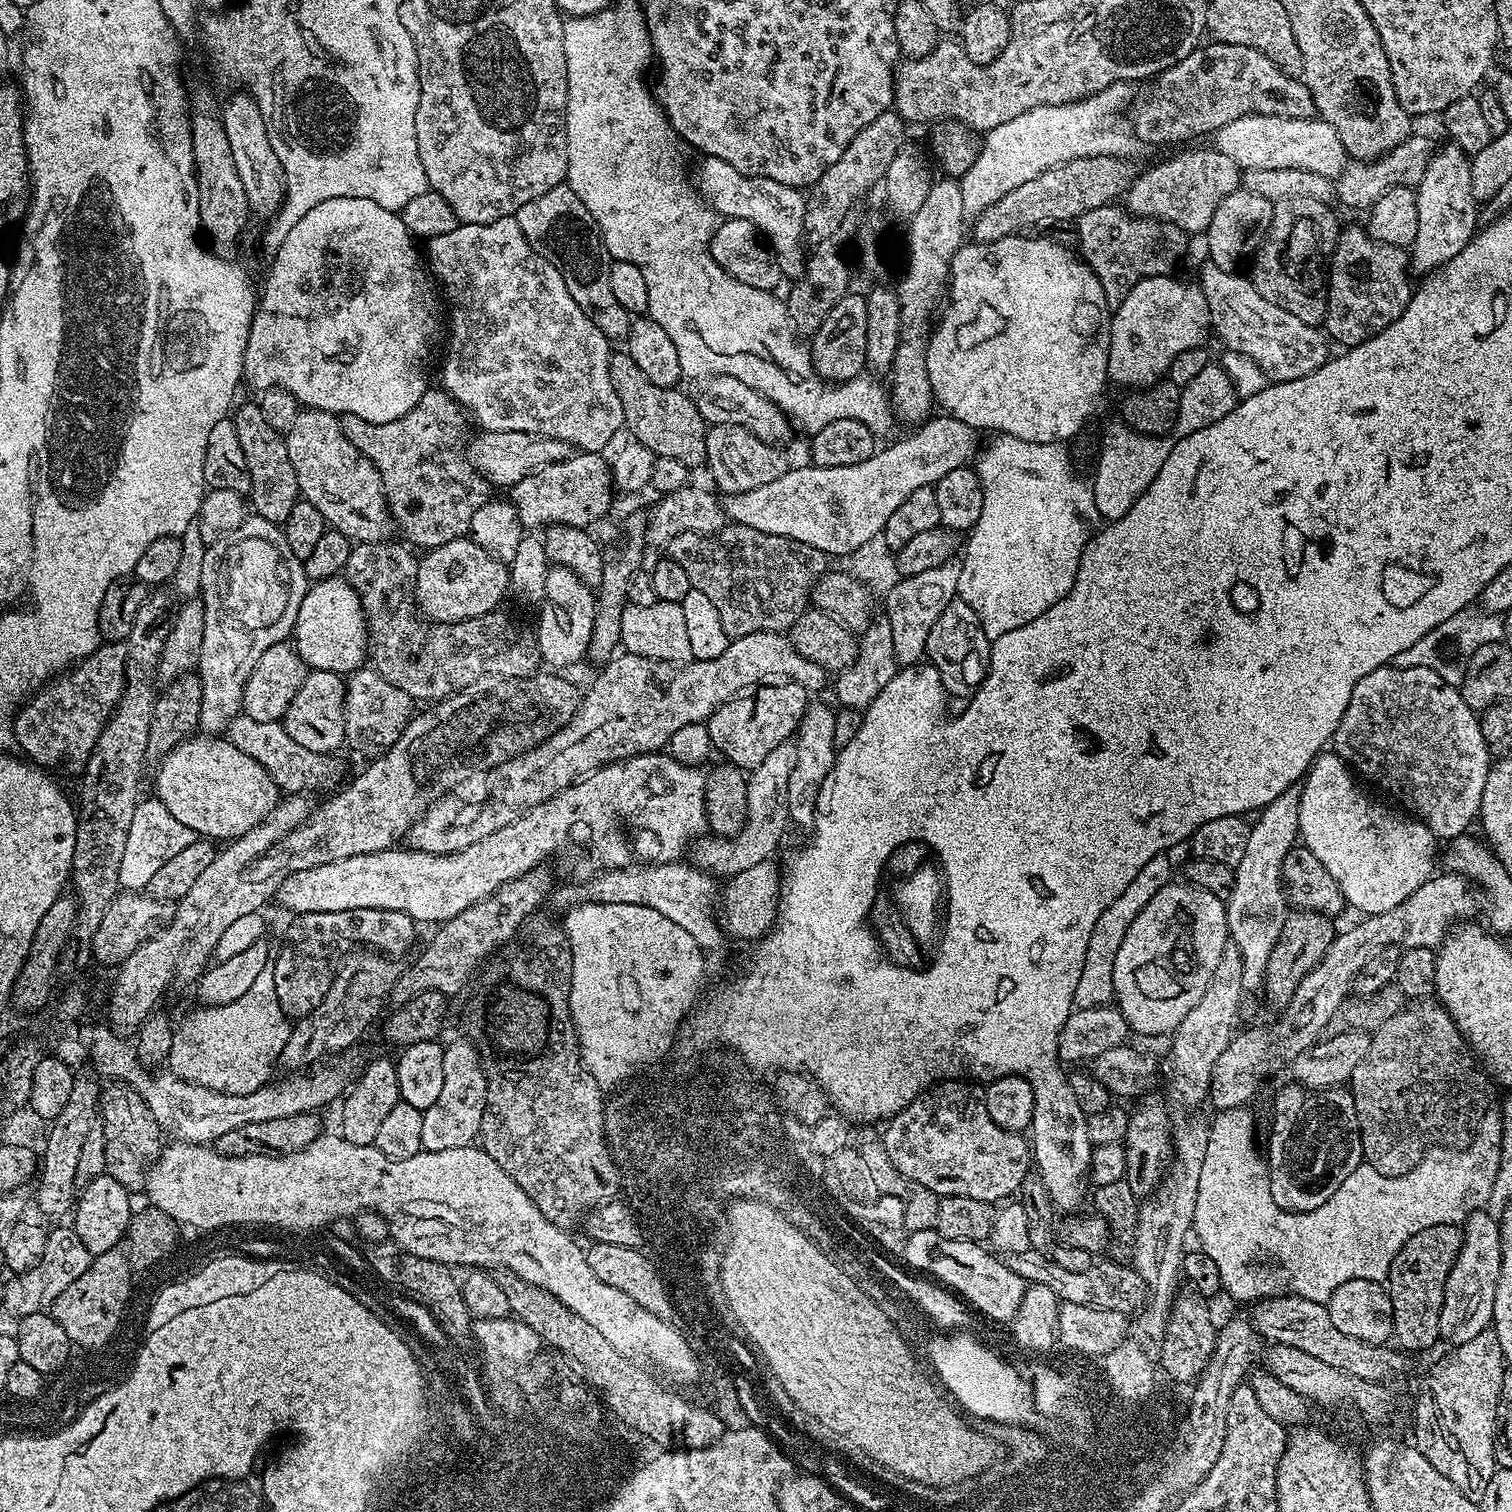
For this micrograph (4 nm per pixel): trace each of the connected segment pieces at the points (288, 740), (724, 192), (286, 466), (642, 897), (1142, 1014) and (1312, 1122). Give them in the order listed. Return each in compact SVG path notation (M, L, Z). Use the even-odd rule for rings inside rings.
M243 714L235 716L228 723L226 738L254 758L274 778L276 787L283 793L299 795L320 789L324 782L337 776L340 768L329 753L316 752L299 745L286 730L281 721L257 722Z
M704 156L696 168L698 191L709 208L721 217L730 220L745 220L756 225L757 232L766 241L780 267L781 277L795 282L808 269L806 255L806 196L801 189L791 188L782 182L774 182L765 176L747 176L734 166L713 156ZM805 248L805 252L804 252Z
M259 403L244 404L234 412L238 442L242 446L242 454L246 454L246 470L250 470L250 508L255 515L266 518L270 522L283 525L284 520L294 510L296 501L301 499L298 478L294 474L294 466L290 463L288 441L262 414Z
M677 862L674 864L631 864L629 868L609 868L602 872L589 875L581 884L564 884L555 889L550 897L551 907L569 910L577 908L580 904L637 904L638 906L650 906L652 910L658 910L660 914L666 914L670 922L676 922L682 926L682 930L693 936L695 941L700 941L705 947L712 948L708 944L708 904L717 907L718 884L712 873L704 872L696 867L695 863Z
M1187 882L1162 886L1162 890L1142 906L1138 918L1130 922L1126 938L1122 938L1118 958L1114 958L1114 1004L1126 1018L1129 1029L1140 1036L1167 1037L1175 1032L1182 1018L1198 1006L1198 998L1206 994L1206 986L1210 986L1210 978L1214 978L1222 950L1229 942L1225 901L1210 894L1210 890L1196 888Z
M1289 1082L1276 1096L1277 1116L1272 1120L1272 1133L1268 1136L1266 1175L1272 1200L1287 1212L1309 1212L1326 1202L1346 1182L1351 1172L1362 1163L1364 1151L1360 1145L1354 1118L1355 1106L1347 1087L1310 1089Z

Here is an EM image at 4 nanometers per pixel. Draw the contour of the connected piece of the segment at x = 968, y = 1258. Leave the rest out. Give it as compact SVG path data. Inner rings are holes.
M927 1228L907 1233L902 1257L904 1256L903 1263L909 1269L951 1289L956 1295L966 1300L981 1317L984 1315L992 1320L1011 1321L1012 1315L1022 1302L1026 1283L1022 1277L1007 1268L1003 1259L995 1260L996 1256L984 1247L983 1243L954 1242L950 1238L942 1238L942 1234Z

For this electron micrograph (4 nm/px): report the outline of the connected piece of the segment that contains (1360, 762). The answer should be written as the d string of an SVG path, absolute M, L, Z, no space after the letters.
M1385 666L1366 674L1366 678L1354 686L1354 694L1350 694L1346 714L1342 714L1338 730L1334 730L1330 748L1341 756L1349 769L1377 784L1386 795L1393 796L1405 808L1401 808L1405 813L1421 820L1441 841L1465 835L1479 817L1490 751L1483 741L1477 713L1466 706L1457 685L1447 684L1434 670L1426 670L1426 666Z

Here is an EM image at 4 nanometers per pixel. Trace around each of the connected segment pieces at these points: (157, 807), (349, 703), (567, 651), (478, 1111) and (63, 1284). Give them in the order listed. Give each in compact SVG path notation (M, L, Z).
M149 798L137 803L133 821L130 822L129 833L126 836L125 851L122 854L118 876L121 889L125 891L143 891L147 889L150 878L155 871L168 862L181 850L186 850L191 842L197 840L196 832L174 818L160 800Z
M363 666L347 677L344 690L344 734L364 748L387 750L414 715L414 701L406 690L398 690L394 682L386 682L375 667Z
M549 567L545 588L546 599L540 612L540 629L534 632L534 640L538 645L538 656L544 660L549 669L564 670L571 664L582 661L588 655L588 647L592 641L594 618L596 617L597 597L593 589L573 574L568 568Z
M464 1040L457 1044L449 1043L444 1049L442 1091L438 1093L438 1102L427 1108L422 1118L422 1149L425 1152L466 1148L480 1135L484 1103L488 1097L488 1079L484 1076L475 1043Z
M75 1227L52 1228L48 1233L48 1245L46 1254L34 1270L17 1272L11 1277L12 1281L4 1288L4 1308L13 1318L48 1312L52 1304L62 1294L62 1290L67 1290L77 1278L82 1278L86 1270L92 1264L90 1250L86 1250L82 1238L78 1238Z

